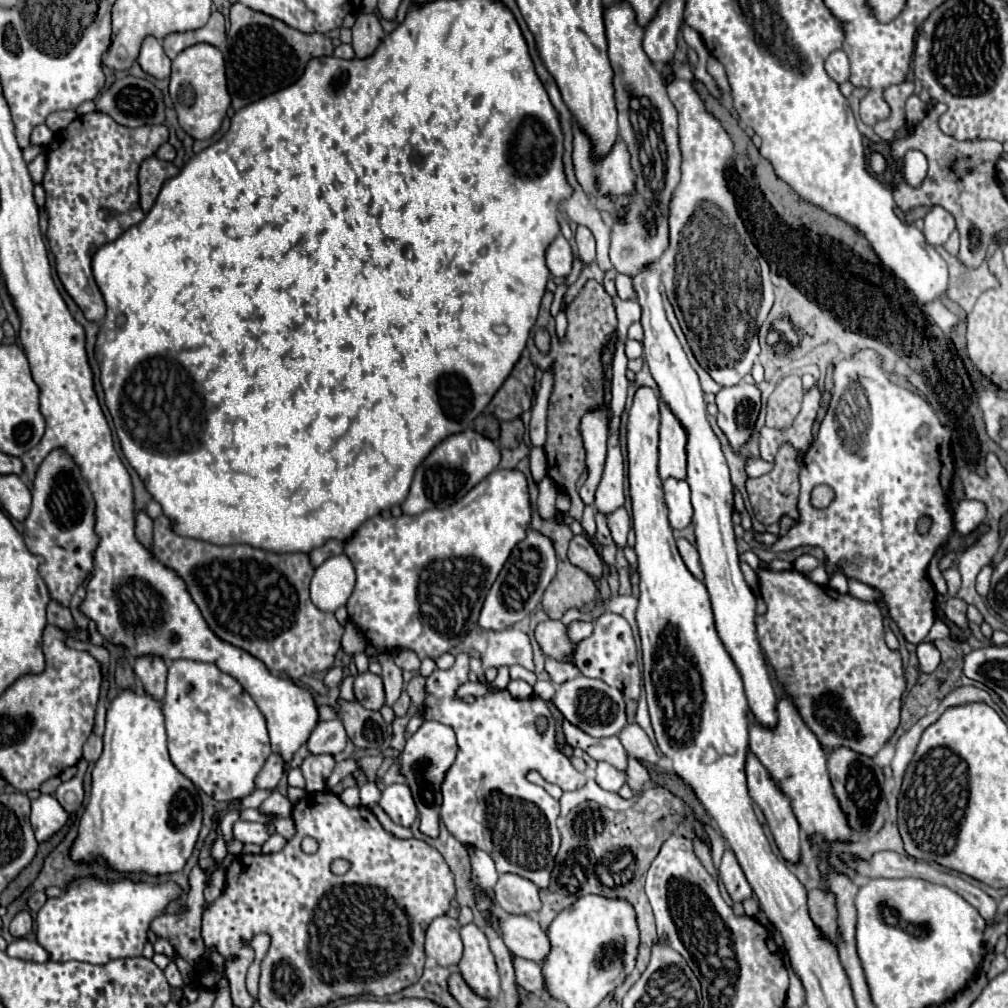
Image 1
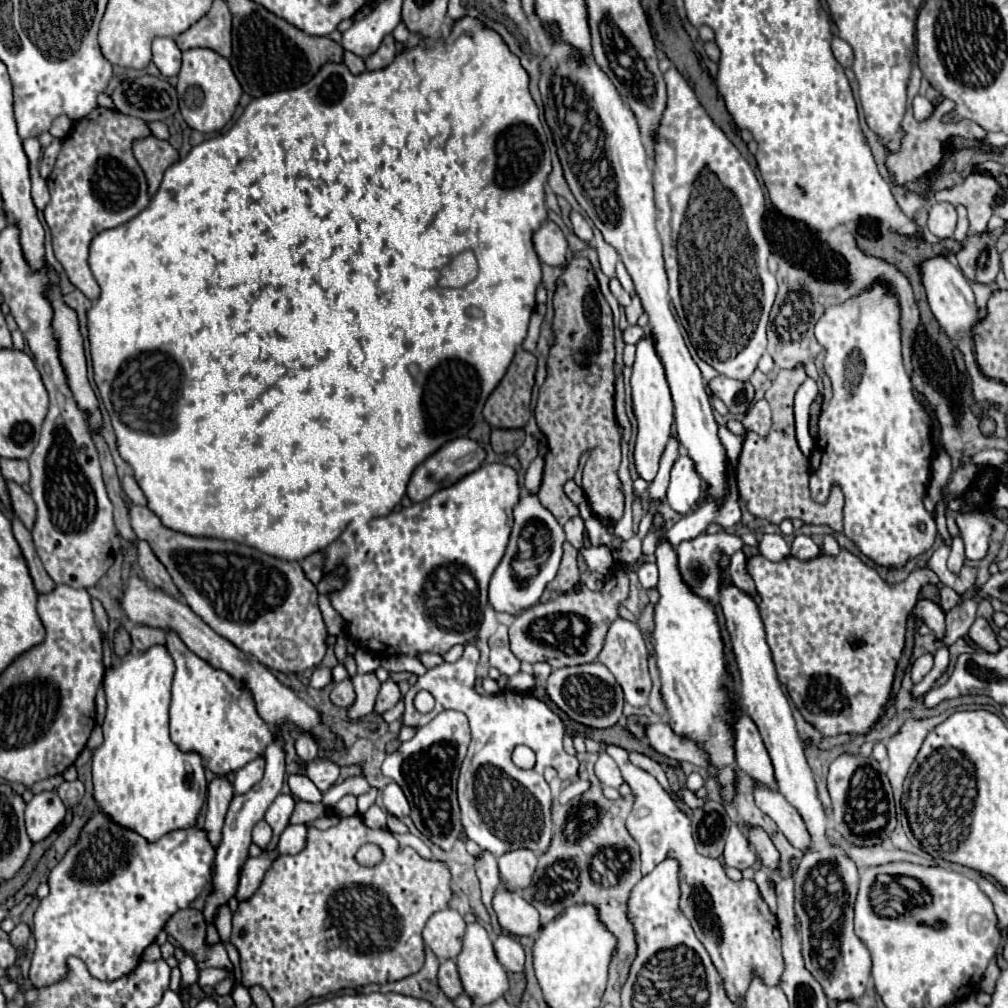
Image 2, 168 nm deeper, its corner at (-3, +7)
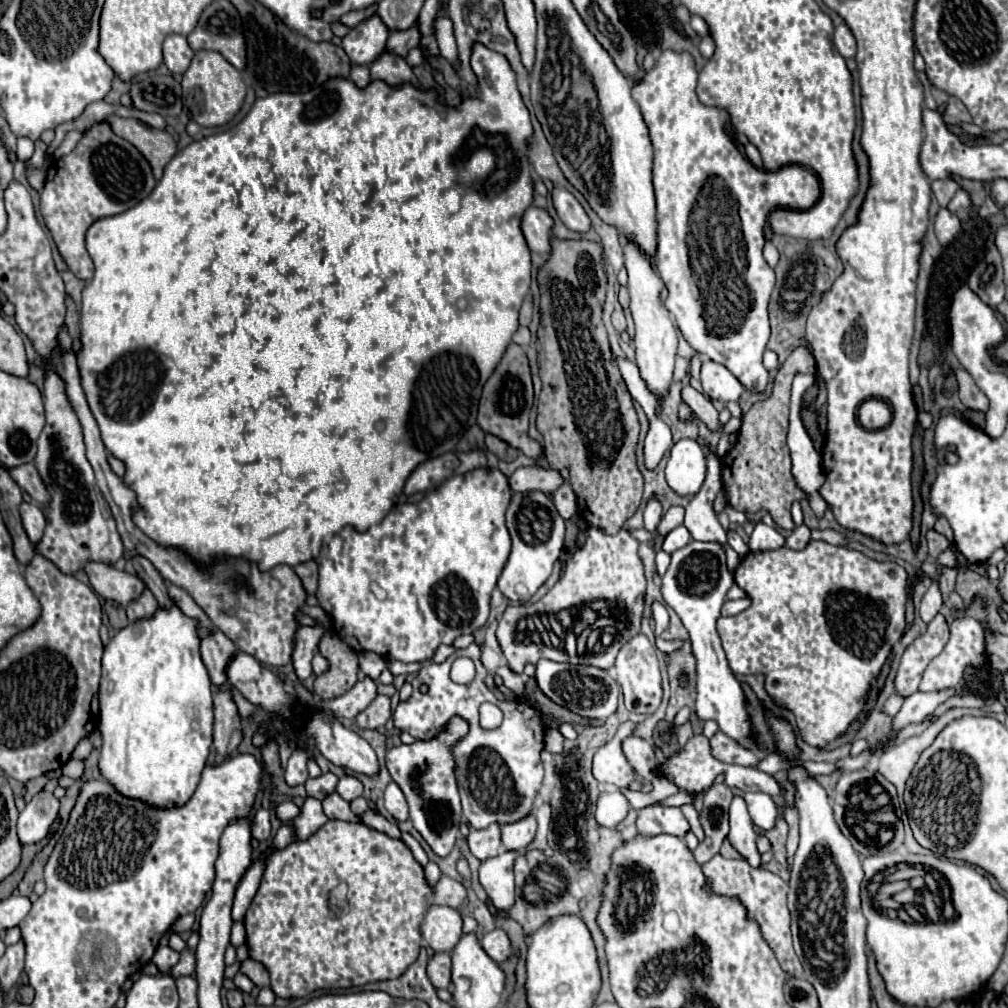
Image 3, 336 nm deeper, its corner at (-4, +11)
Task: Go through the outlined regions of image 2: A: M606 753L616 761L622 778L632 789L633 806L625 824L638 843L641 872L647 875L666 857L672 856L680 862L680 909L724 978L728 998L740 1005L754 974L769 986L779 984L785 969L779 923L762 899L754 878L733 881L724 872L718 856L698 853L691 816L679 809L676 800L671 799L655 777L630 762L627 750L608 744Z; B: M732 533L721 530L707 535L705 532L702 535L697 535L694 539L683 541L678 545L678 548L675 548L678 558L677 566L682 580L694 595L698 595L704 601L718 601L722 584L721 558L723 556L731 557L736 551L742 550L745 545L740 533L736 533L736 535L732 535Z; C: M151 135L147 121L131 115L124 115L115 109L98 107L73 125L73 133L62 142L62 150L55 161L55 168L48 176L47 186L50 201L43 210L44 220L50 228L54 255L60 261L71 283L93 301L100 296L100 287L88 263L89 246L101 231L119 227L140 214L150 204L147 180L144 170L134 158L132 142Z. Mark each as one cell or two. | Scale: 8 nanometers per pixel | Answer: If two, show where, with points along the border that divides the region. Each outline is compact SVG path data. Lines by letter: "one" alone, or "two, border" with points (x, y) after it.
A: one
B: one
C: one

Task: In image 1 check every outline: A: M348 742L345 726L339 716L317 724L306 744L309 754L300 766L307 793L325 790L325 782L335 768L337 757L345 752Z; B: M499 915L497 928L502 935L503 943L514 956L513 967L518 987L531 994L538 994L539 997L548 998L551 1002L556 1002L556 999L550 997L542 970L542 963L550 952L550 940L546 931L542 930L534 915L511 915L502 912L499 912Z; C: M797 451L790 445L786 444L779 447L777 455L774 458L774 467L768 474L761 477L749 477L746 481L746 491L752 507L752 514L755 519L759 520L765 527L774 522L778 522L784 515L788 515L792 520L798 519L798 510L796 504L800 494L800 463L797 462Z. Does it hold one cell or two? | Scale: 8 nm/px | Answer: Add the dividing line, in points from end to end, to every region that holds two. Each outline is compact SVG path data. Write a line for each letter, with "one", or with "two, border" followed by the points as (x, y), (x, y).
A: two, border (309, 753), (330, 753), (337, 756)
B: two, border (514, 957), (523, 957), (541, 964)
C: one

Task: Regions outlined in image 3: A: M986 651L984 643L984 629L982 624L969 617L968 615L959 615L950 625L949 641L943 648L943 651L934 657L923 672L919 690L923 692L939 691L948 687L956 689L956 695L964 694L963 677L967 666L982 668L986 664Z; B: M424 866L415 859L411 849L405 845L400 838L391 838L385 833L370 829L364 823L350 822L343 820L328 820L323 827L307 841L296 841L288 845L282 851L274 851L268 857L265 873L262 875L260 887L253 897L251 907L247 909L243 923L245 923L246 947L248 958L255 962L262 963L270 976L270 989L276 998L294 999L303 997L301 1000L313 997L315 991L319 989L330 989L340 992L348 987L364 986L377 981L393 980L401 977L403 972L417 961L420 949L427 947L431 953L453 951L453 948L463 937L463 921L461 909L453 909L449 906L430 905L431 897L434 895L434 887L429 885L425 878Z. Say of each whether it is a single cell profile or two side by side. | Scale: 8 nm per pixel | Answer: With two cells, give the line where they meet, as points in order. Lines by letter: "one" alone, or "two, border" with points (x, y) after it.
A: one
B: two, border (429, 904), (419, 927), (424, 944)

